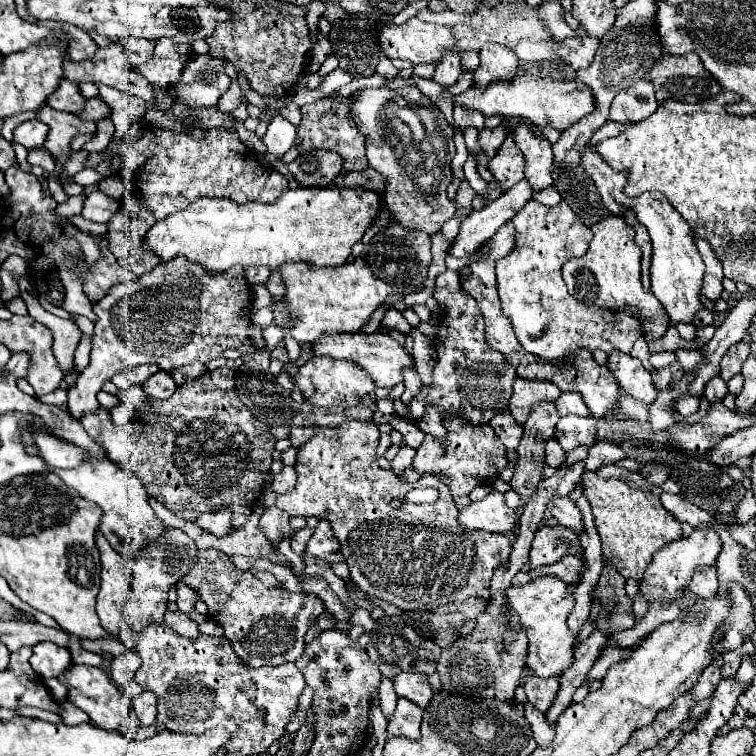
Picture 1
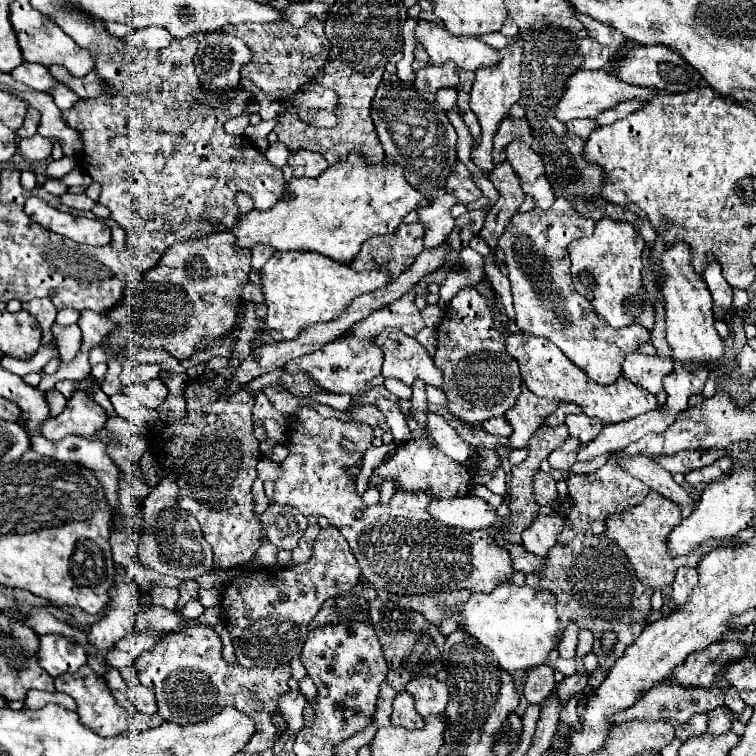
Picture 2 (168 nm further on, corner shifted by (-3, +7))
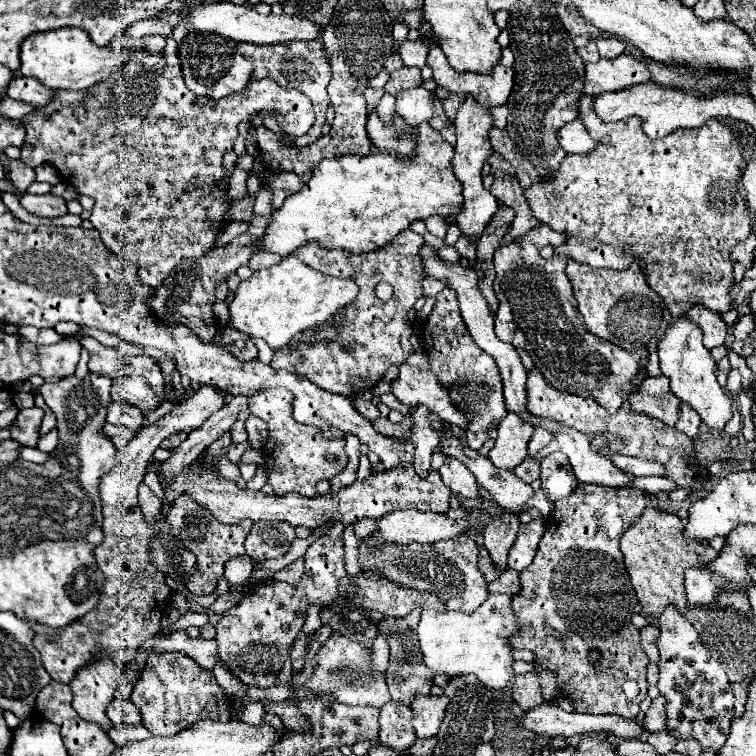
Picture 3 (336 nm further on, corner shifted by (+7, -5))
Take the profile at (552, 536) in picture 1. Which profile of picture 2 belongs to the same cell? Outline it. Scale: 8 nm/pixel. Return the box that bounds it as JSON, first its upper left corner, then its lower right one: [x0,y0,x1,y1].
[522,512,564,556]

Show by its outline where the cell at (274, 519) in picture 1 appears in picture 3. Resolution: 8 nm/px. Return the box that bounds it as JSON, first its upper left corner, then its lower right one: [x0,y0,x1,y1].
[246,522,296,562]

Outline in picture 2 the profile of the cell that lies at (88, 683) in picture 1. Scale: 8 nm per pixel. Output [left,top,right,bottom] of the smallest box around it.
[56,666,128,738]

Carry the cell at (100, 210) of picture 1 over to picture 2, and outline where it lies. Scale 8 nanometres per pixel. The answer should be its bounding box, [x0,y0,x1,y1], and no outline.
[60,192,94,210]

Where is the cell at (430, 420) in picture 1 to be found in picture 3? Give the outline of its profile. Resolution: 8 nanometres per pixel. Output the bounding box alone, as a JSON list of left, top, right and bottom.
[438,454,478,498]

